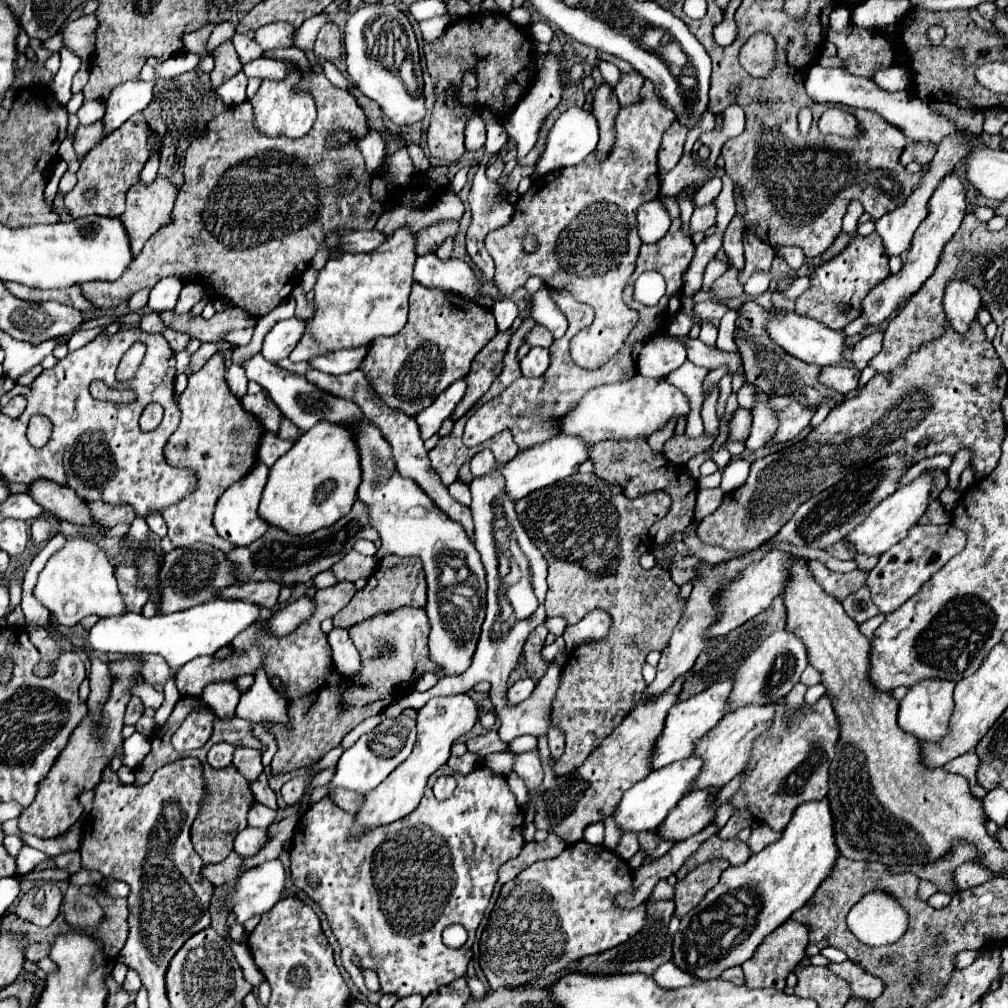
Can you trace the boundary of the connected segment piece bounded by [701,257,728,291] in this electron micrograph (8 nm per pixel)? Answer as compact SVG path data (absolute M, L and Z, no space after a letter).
M714 257L707 265L704 278L702 290L708 291L710 290L713 282L719 278L722 274L724 274L728 269L728 264L725 262L719 261L716 257Z

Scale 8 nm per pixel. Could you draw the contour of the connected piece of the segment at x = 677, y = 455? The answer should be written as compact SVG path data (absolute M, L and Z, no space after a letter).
M686 435L682 437L672 437L666 441L664 445L664 457L668 461L672 461L674 465L686 465L688 459L692 459L694 455L710 449L710 445L714 443L712 437L698 437L698 439L690 439Z

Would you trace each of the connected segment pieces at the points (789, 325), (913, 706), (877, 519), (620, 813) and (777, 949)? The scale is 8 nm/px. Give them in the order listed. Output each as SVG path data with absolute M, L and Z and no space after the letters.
M796 313L774 315L772 321L768 323L768 335L770 335L770 339L774 339L774 343L784 347L784 351L788 351L790 355L794 355L806 363L816 363L816 365L824 367L824 365L836 365L844 357L844 341L846 341L844 331L832 331L818 321L798 317Z
M926 679L910 687L908 695L900 701L898 725L904 733L910 733L926 743L940 743L950 731L950 717L954 711L954 683L940 679Z
M930 471L920 473L914 481L910 481L908 485L902 487L902 491L896 491L894 495L890 495L888 499L884 499L848 537L846 543L852 545L852 549L856 553L864 553L864 555L882 555L886 553L892 545L896 545L898 541L902 541L910 527L918 525L920 517L926 513L928 503L930 503L930 493L934 489L934 477Z
M692 755L692 757L686 757L682 761L674 761L658 771L652 771L644 781L636 783L630 791L626 791L626 795L622 797L622 803L614 811L616 823L624 831L636 831L636 833L650 829L650 827L660 827L660 823L668 817L668 813L690 791L694 779L700 775L702 767L704 767L704 759Z
M788 919L784 925L780 925L770 937L764 939L764 943L756 949L754 957L748 959L742 969L746 975L746 987L748 989L758 989L758 987L772 987L776 991L784 991L786 987L786 977L788 973L806 957L804 949L808 943L808 929L802 927L800 923L794 923Z

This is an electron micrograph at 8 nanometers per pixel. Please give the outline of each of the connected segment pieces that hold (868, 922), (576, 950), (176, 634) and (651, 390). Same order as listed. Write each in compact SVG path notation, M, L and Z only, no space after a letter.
M888 891L866 893L846 917L848 929L864 945L896 943L908 929L906 909Z
M586 841L572 843L558 857L536 861L534 865L518 873L514 881L502 885L500 897L480 937L480 967L490 983L490 989L520 987L540 977L550 977L586 955L596 955L612 947L618 947L628 939L632 939L636 933L640 933L642 927L646 927L650 919L648 917L650 901L656 903L656 901L674 899L674 887L666 879L660 879L648 901L644 901L634 909L618 907L614 903L616 895L622 891L630 891L632 885L634 883L632 883L630 865L622 857L618 857L614 851L606 847L590 845Z
M214 599L204 605L190 607L186 611L178 611L178 613L170 613L170 615L154 615L150 619L144 615L138 615L138 613L128 613L122 619L100 619L90 629L86 643L98 657L104 657L108 653L122 653L122 655L126 655L126 653L156 653L156 655L162 655L174 671L174 667L182 667L182 663L188 663L194 657L214 655L220 647L230 645L238 633L242 633L244 629L254 625L258 619L260 619L260 607L256 603L248 603L244 599Z
M638 375L630 383L612 383L588 391L578 407L562 419L562 433L578 435L586 443L594 445L598 441L634 441L638 437L648 439L652 433L662 429L672 417L682 419L690 415L688 397L666 379L652 379Z

